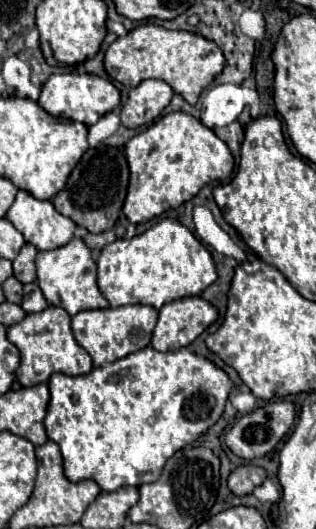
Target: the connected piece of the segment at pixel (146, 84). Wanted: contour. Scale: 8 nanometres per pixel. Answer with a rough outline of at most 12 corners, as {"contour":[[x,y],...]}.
{"contour":[[144,80],[122,106],[122,124],[152,122],[174,90],[164,80]]}

